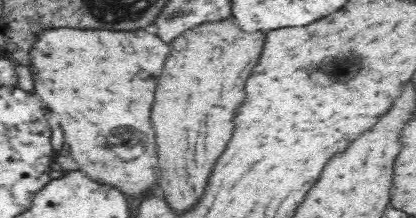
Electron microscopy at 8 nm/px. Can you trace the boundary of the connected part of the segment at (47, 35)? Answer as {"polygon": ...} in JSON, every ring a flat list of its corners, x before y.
{"polygon":[[45,29,41,31,41,35,37,37,38,41,32,50,33,65,31,65,31,71,34,81,35,94,43,99,43,105,47,105,53,113,59,115,59,123,61,123,61,129,63,129,64,140,69,145,70,157,73,158,77,165,79,165,79,171,86,173,93,181,100,183,101,185,108,185,109,187,117,188,121,193,127,195,127,197,133,197,133,199,139,199,143,195,147,195,155,185,157,185,157,175,155,175,155,169,135,169,131,163,125,163,121,159,117,159,113,153,111,153,111,147,107,143,107,137,115,131,115,129,135,129,139,133,145,133,145,135,155,135,153,133,153,127,151,127,151,105,153,105,153,93,155,93,155,87,157,87,157,77,163,73,164,63,166,62,167,55,171,53,170,44,161,41,157,35,150,35,144,29,135,31,107,31,96,29]]}

